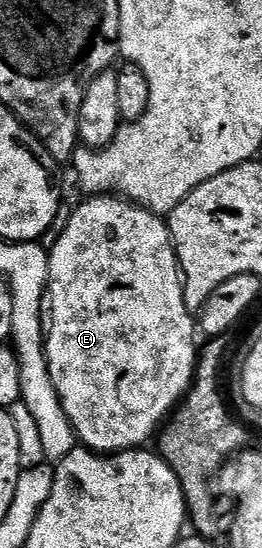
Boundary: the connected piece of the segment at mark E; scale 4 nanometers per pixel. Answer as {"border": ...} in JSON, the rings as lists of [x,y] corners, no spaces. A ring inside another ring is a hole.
{"border":[[[90,195],[85,199],[87,201],[67,219],[62,234],[54,241],[54,246],[49,246],[48,249],[50,280],[48,282],[48,328],[45,330],[46,362],[60,403],[74,428],[75,438],[87,449],[93,449],[94,452],[103,455],[113,455],[127,453],[130,449],[143,448],[147,444],[145,441],[150,441],[153,437],[155,440],[164,422],[177,410],[180,402],[190,392],[200,349],[198,345],[194,346],[196,317],[184,299],[182,268],[178,265],[178,256],[174,250],[169,224],[151,209],[143,209],[141,205],[136,205],[117,195]]]}

